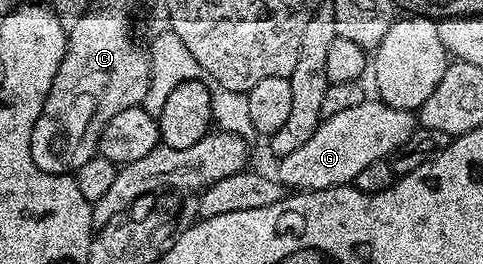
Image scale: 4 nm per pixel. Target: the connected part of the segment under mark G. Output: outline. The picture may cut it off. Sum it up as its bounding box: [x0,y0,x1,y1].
[276,100,416,192]

